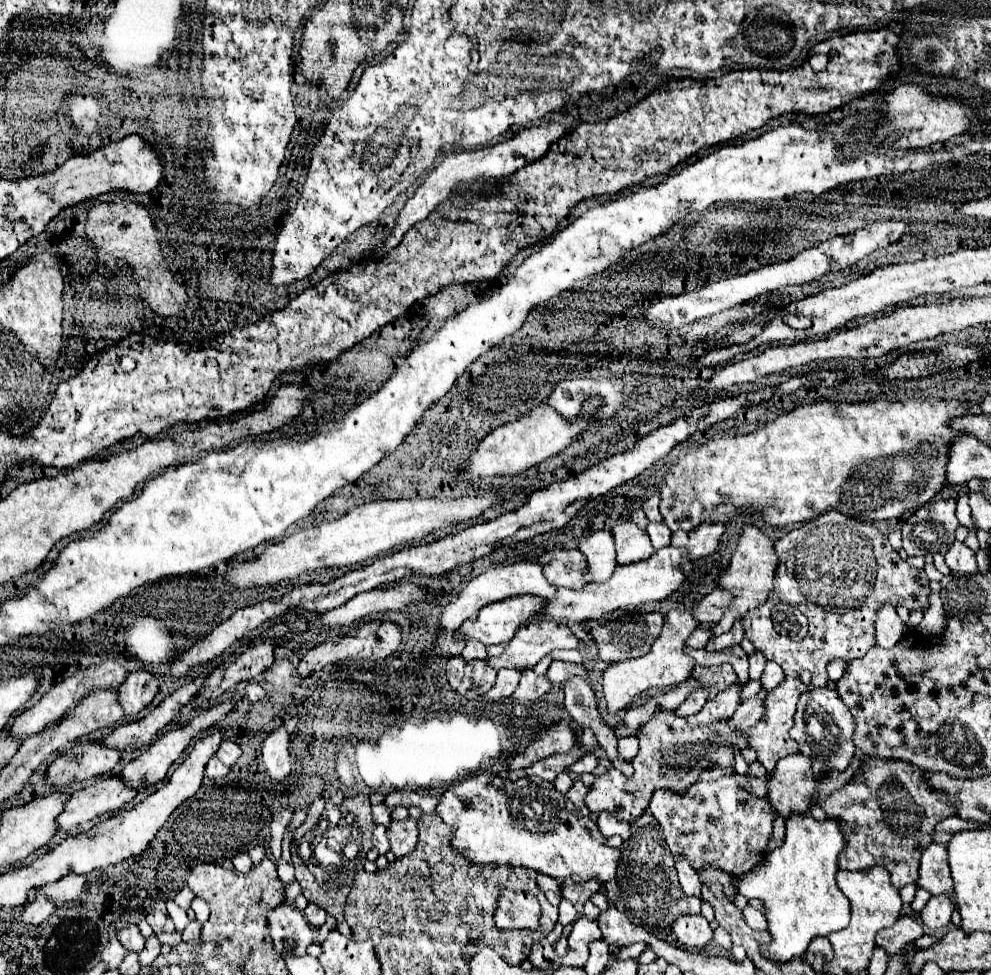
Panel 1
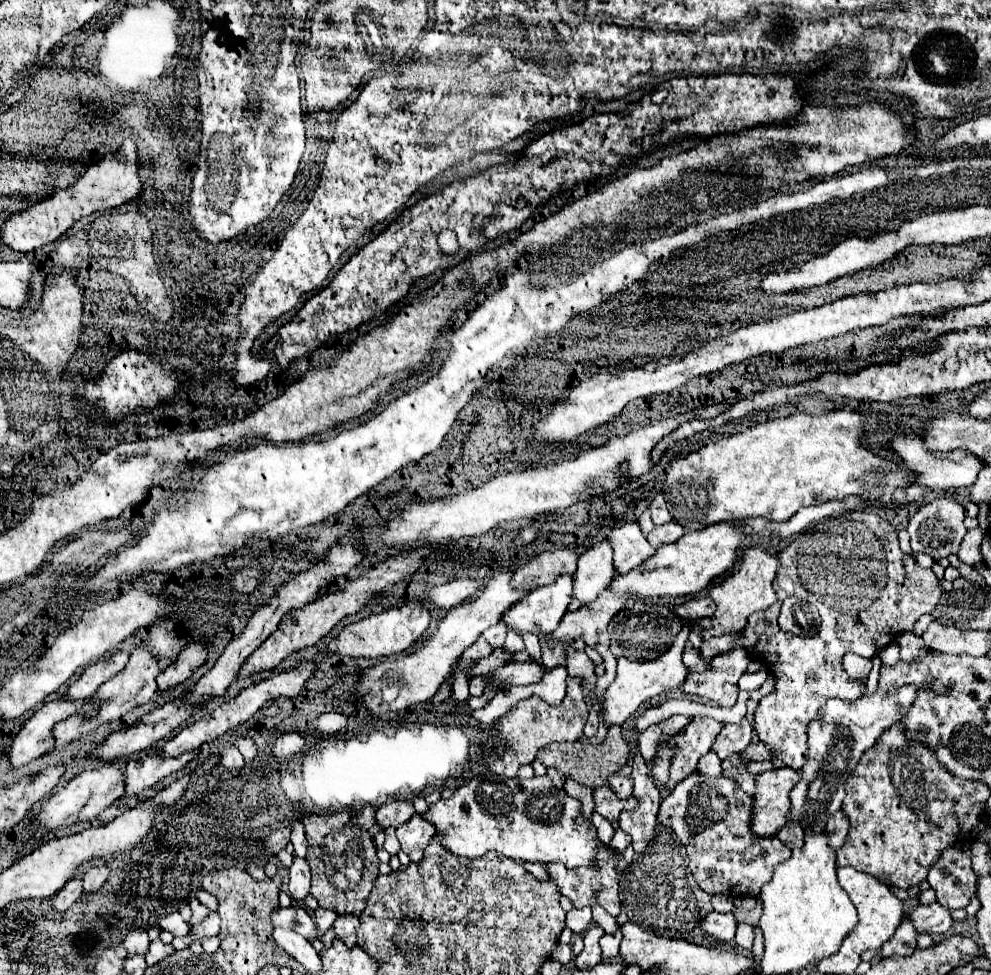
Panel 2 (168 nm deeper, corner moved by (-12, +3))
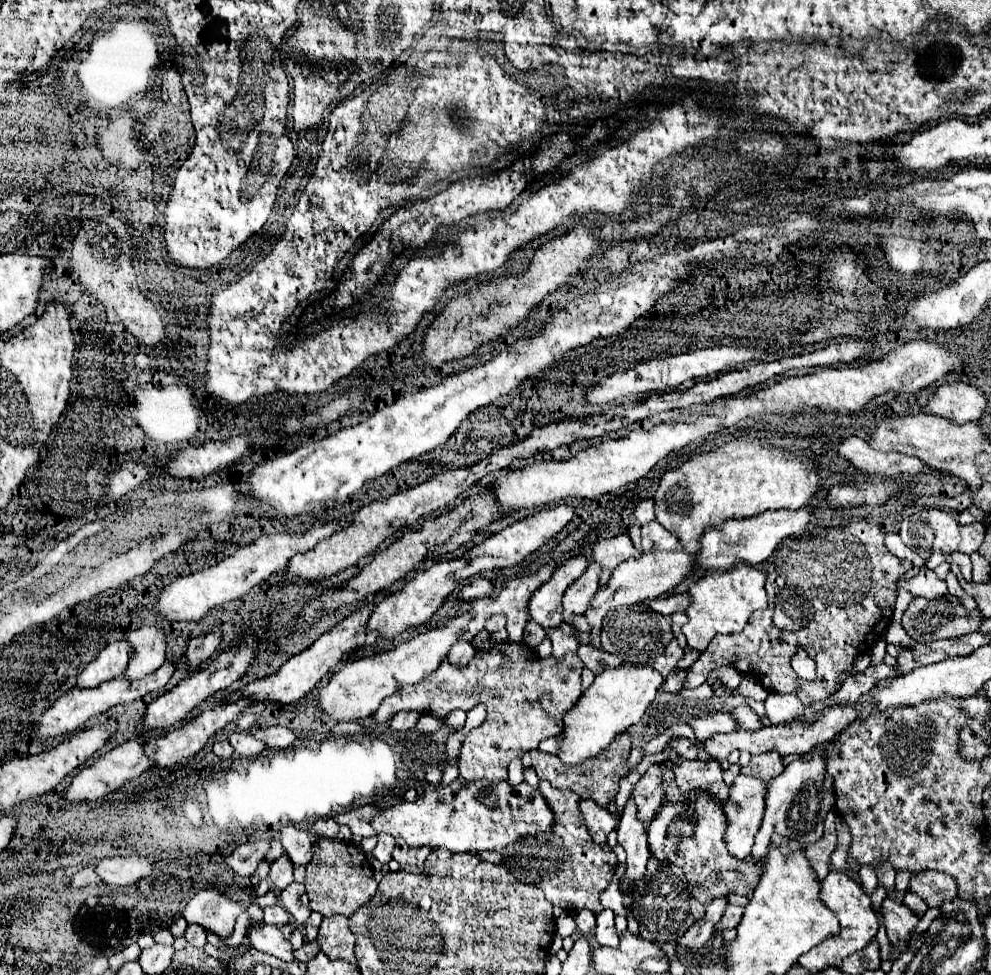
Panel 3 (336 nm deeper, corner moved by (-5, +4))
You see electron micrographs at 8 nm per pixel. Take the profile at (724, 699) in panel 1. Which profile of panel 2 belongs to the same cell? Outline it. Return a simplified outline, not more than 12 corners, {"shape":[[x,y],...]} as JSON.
{"shape":[[694,718],[670,740],[676,750],[670,760],[672,792],[680,780],[696,772],[700,756],[710,750],[722,724]]}

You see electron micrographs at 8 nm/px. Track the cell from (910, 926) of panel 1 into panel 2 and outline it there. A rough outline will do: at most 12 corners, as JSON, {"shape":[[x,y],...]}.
{"shape":[[908,920],[896,928],[880,958],[910,956],[916,950],[916,928]]}

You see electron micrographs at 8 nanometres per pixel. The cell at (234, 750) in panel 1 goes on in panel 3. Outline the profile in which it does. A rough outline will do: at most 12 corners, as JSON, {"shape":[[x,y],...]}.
{"shape":[[233,733],[229,743],[241,757],[255,757],[265,749],[245,733]]}

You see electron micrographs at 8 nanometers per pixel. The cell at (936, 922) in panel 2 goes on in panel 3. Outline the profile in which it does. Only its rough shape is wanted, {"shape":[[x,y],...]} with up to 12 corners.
{"shape":[[883,899],[887,937],[909,941],[921,915],[903,903]]}

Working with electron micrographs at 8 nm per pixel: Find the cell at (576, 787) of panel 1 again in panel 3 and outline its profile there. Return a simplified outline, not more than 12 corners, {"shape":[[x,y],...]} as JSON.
{"shape":[[541,781],[557,817],[501,851],[569,913],[603,909],[617,857],[591,839],[581,797]]}

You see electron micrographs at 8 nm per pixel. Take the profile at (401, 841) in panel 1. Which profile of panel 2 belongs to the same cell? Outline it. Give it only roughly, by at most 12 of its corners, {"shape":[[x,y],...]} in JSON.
{"shape":[[418,814],[396,828],[402,850],[422,860],[436,828]]}

